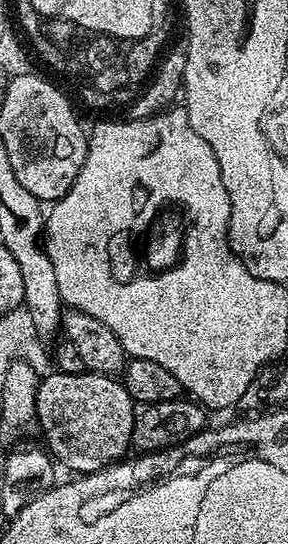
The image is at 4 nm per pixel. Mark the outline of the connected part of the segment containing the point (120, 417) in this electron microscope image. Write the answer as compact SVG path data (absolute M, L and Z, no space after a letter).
M52 372L45 378L43 375L36 388L36 422L44 433L43 445L53 459L83 476L119 463L127 455L124 453L132 446L134 432L134 403L123 381L115 377Z

